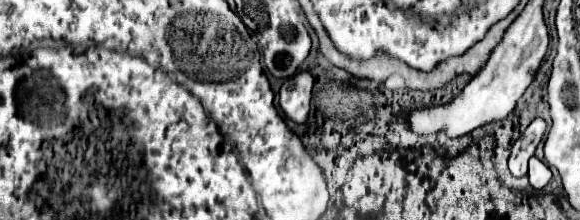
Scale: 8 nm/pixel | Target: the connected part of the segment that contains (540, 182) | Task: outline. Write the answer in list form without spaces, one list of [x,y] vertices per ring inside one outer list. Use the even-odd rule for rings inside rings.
[[[537,157],[529,159],[529,173],[527,175],[529,175],[529,181],[535,189],[543,189],[551,181],[549,167],[543,161],[539,161]]]

